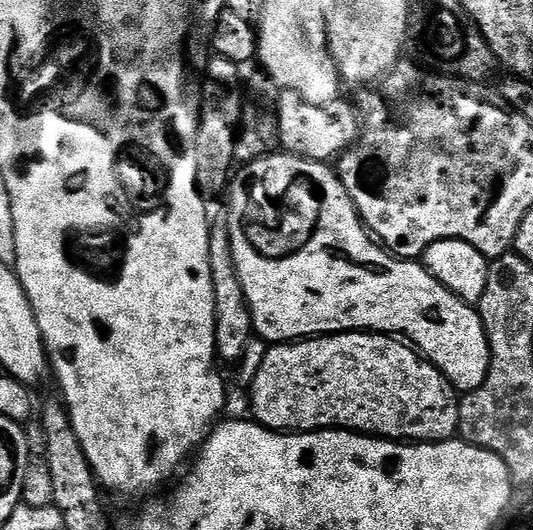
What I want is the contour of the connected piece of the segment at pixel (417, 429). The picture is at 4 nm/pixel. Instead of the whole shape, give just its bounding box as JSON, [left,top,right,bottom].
[250,332,460,442]

